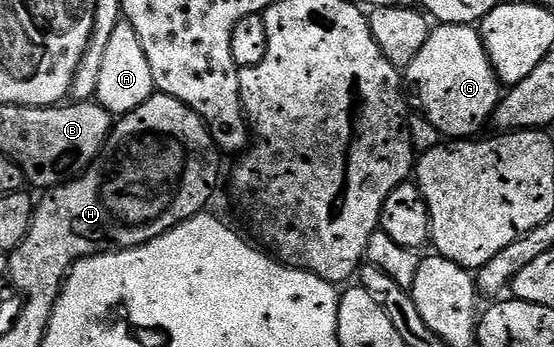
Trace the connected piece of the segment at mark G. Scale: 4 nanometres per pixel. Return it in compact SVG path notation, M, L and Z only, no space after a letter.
M473 24L434 25L419 56L404 67L403 85L408 105L431 120L449 140L469 140L480 135L503 97L503 83L493 68L480 29Z

